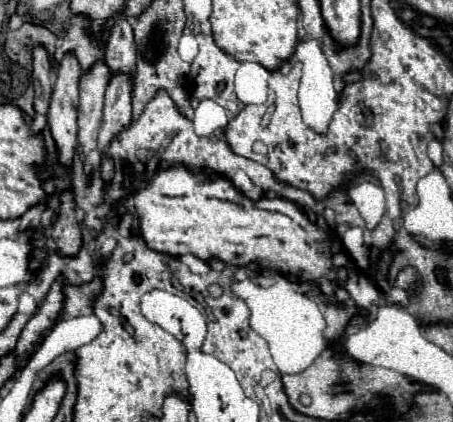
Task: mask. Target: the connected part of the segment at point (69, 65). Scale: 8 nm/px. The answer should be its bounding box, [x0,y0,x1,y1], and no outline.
[47,53,81,165]

